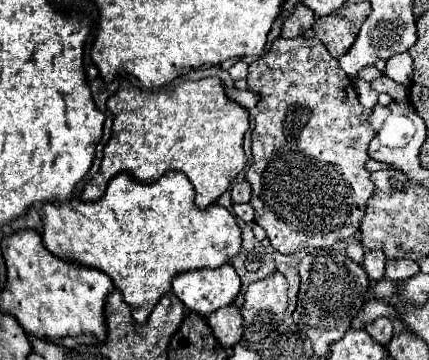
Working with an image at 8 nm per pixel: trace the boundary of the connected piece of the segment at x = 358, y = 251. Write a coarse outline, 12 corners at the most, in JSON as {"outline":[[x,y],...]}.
{"outline":[[361,234],[353,236],[347,246],[347,256],[361,262],[363,244]]}

